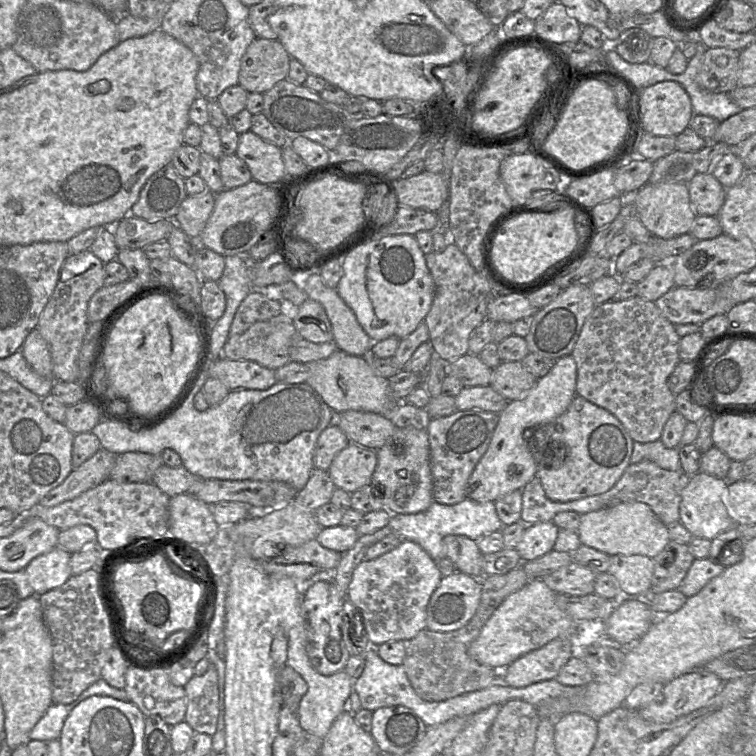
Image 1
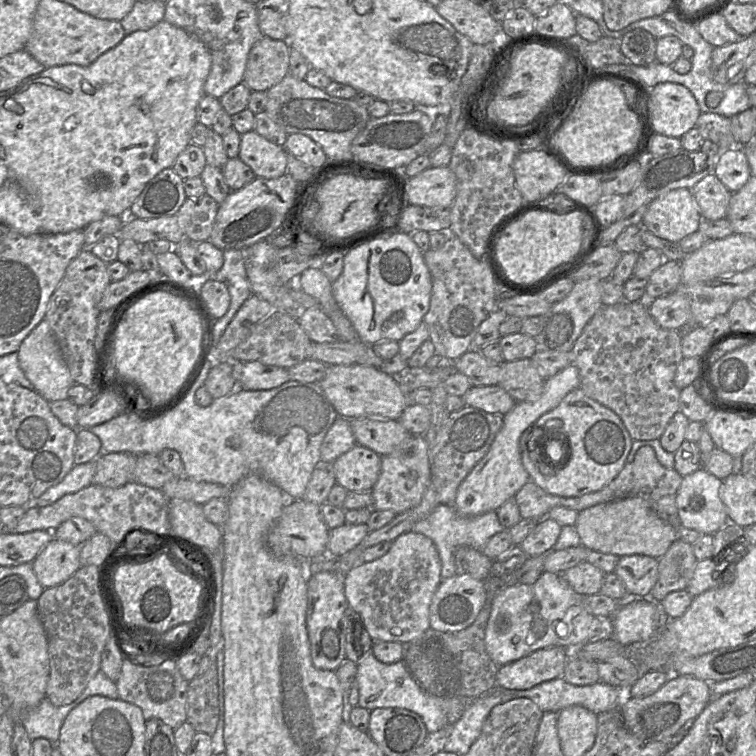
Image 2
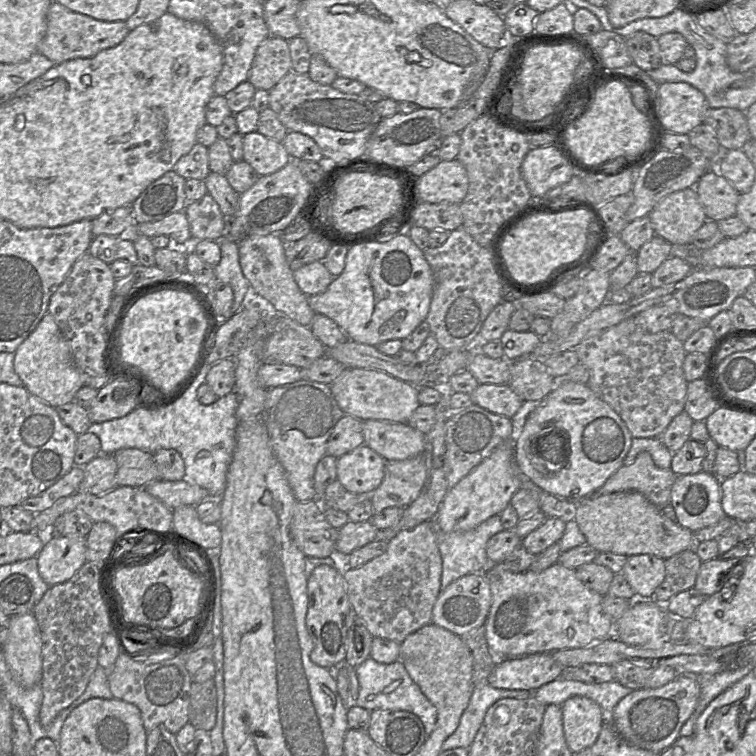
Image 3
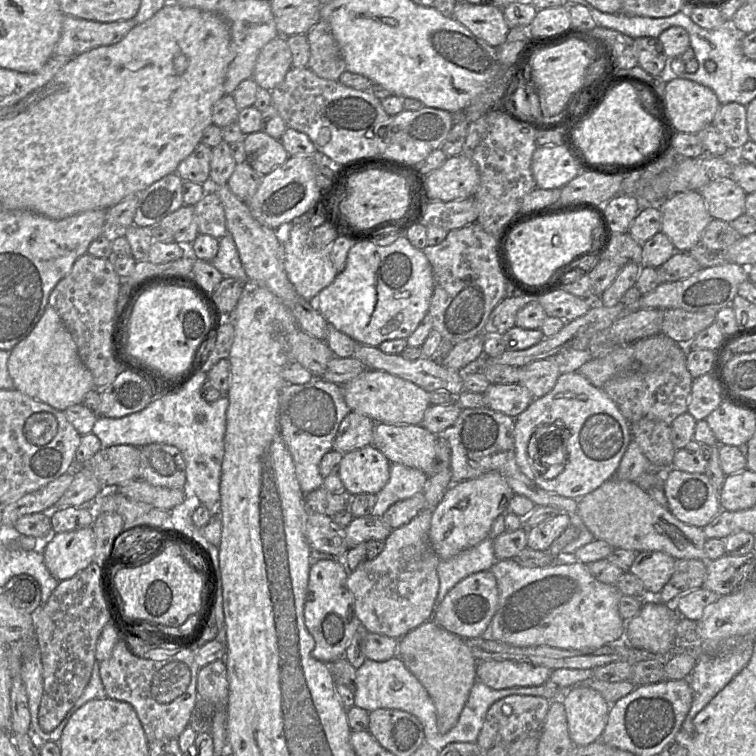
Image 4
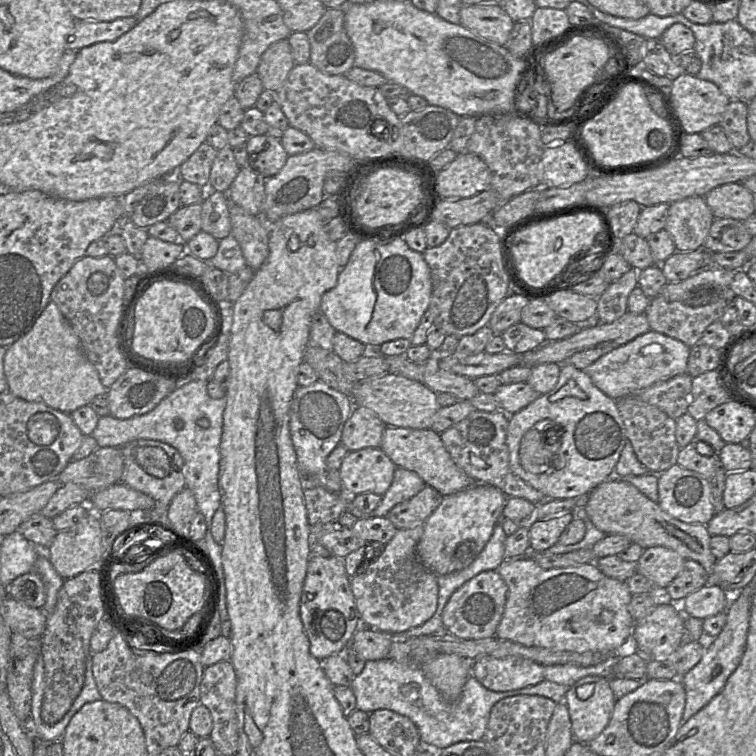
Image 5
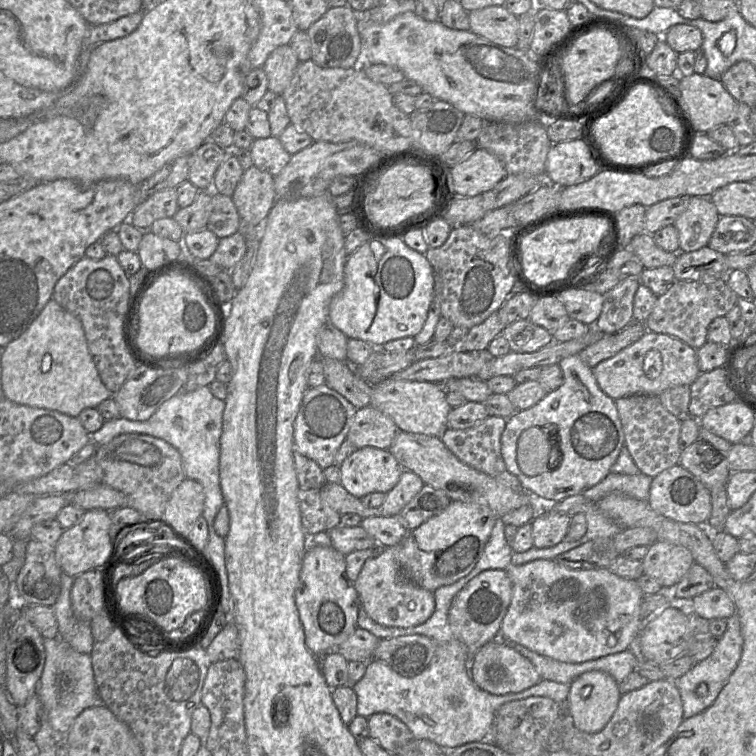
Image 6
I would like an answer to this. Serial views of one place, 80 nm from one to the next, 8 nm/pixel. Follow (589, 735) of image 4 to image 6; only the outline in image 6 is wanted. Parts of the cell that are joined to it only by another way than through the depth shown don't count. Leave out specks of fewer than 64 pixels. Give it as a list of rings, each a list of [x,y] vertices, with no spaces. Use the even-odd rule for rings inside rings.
[[[592,670],[570,683],[568,713],[582,732],[598,733],[611,720],[622,694],[619,683],[608,673]]]

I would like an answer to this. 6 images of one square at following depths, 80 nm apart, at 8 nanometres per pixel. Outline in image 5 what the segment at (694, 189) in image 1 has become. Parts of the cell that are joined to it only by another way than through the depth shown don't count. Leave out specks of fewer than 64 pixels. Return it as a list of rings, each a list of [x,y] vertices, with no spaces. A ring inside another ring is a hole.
[[[727,183],[709,191],[704,199],[714,218],[744,221],[755,213],[753,196],[742,183]]]

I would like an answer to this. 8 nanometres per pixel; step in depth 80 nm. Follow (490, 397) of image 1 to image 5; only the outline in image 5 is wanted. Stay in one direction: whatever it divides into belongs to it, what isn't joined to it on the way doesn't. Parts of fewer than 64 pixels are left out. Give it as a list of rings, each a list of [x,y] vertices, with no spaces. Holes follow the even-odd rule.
[[[527,382],[501,384],[494,393],[500,410],[507,415],[520,411],[539,396]]]

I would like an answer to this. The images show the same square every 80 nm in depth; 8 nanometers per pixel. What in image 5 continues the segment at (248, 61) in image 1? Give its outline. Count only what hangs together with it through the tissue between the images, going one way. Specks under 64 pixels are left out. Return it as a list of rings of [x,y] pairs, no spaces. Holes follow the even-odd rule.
[[[287,39],[271,44],[261,55],[256,73],[263,88],[275,93],[295,66],[292,49]]]

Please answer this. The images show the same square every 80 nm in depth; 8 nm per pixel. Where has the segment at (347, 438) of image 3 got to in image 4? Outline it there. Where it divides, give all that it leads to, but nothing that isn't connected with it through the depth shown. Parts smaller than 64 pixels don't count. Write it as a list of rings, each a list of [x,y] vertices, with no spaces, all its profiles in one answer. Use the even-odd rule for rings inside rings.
[[[350,411],[339,425],[333,450],[345,454],[372,444],[375,424],[369,417]]]

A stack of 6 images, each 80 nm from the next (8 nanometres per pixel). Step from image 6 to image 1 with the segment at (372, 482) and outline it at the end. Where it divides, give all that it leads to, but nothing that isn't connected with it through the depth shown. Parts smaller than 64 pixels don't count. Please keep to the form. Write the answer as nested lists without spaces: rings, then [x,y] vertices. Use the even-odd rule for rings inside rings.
[[[350,443],[334,457],[327,472],[336,488],[352,494],[371,484],[376,466],[376,450]]]

